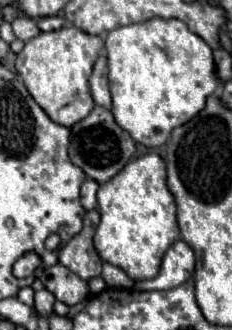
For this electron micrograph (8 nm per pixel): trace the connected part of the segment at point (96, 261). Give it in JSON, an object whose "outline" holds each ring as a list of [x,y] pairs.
{"outline":[[[89,210],[83,218],[83,230],[59,250],[59,262],[83,280],[101,276],[103,260],[93,246],[93,234],[97,230],[97,224],[99,224],[99,212]]]}

